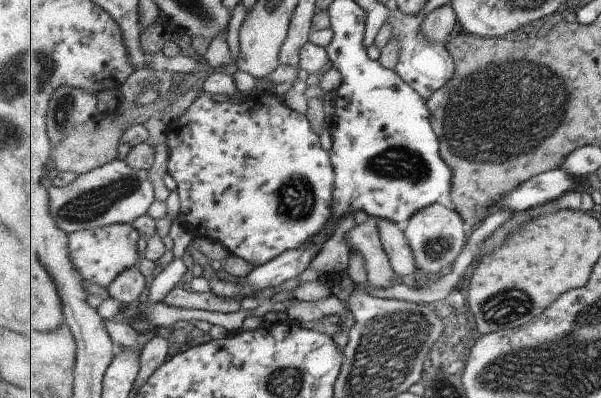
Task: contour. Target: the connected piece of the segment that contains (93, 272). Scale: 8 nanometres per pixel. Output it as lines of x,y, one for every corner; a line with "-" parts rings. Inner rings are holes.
115,224
79,231
69,236
69,249
75,267
81,275
100,286
109,288
127,269
133,269
139,264
141,255
141,240
143,232
135,225

